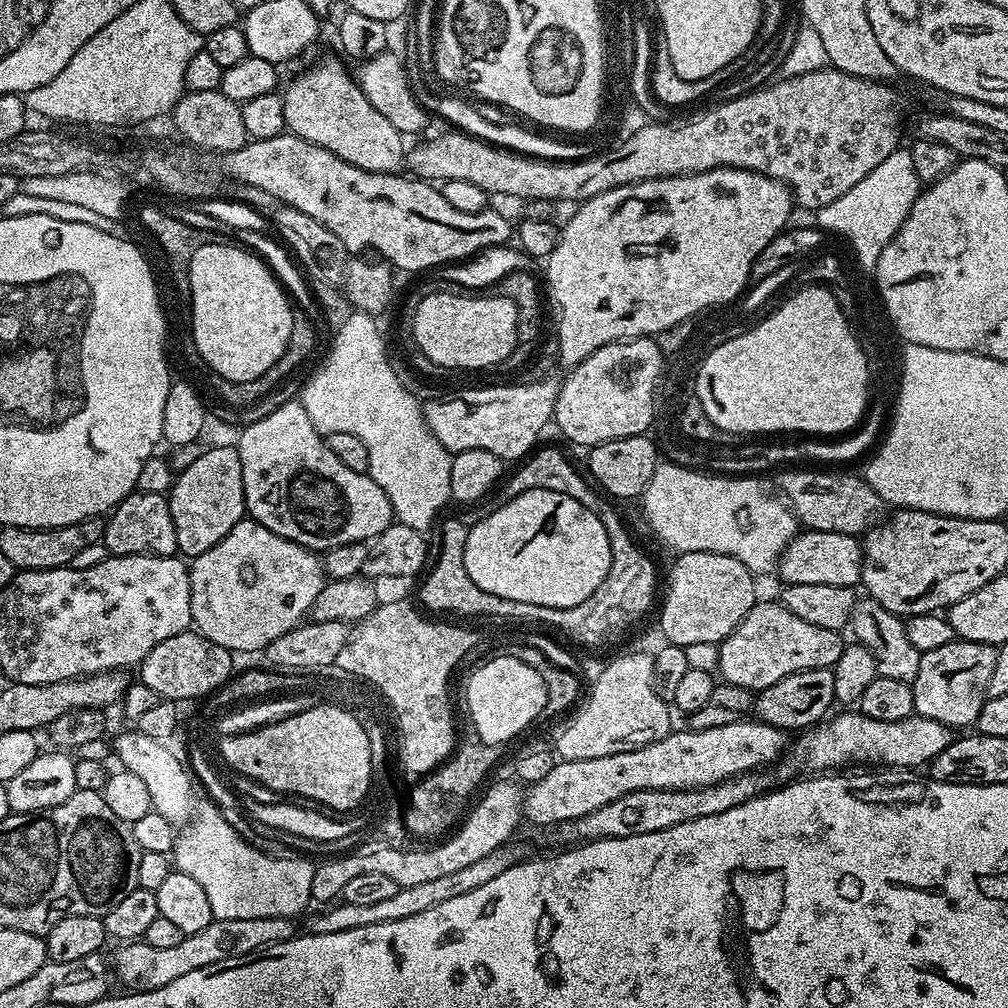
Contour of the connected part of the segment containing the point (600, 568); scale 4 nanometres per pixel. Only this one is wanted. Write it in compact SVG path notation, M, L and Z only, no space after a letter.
M528 486L525 492L505 502L468 529L466 538L466 574L470 574L474 586L482 586L498 598L510 598L514 602L526 602L547 608L569 608L586 602L606 578L610 570L612 551L606 526L596 512L590 511L582 502L561 492Z

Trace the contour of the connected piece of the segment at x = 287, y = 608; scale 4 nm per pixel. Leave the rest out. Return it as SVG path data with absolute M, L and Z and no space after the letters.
M251 518L237 522L222 542L195 557L188 577L195 631L233 654L259 653L274 638L299 628L326 583L317 553L266 530Z

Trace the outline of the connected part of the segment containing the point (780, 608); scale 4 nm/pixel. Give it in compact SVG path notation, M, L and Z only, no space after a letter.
M761 599L742 618L740 625L721 640L720 666L718 676L723 683L751 688L753 693L761 692L774 682L782 682L786 674L798 670L830 668L842 658L846 640L840 632L826 630L826 626L813 626L802 622L798 614L790 614L783 602Z

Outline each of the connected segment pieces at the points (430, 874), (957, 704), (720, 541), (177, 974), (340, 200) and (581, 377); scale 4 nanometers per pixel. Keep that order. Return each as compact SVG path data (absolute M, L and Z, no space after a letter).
M504 780L501 784L489 783L483 789L484 797L482 792L479 799L471 805L467 815L463 817L459 827L447 838L433 843L436 844L433 848L410 848L410 846L382 850L364 848L347 854L336 854L333 860L325 859L317 863L314 882L310 882L313 901L335 901L343 893L346 882L351 882L357 874L367 872L386 874L392 881L398 882L400 888L418 886L422 882L434 882L434 878L454 874L455 871L470 866L470 862L478 862L478 858L484 858L486 854L490 854L490 850L496 850L498 846L509 843L515 837L512 835L515 834L520 820L522 824L522 788L519 783L509 780Z
M954 639L938 650L922 652L917 677L912 681L915 715L934 718L946 727L959 730L975 725L988 694L990 673L994 671L997 645Z
M660 462L650 482L644 487L644 516L652 527L652 532L664 544L681 552L713 552L726 554L730 558L738 558L742 566L746 566L754 574L768 572L777 567L780 555L786 546L798 534L798 521L791 508L779 495L767 496L760 489L758 479L744 474L711 474L695 472L692 466L671 462Z
M287 916L278 918L226 918L225 920L213 920L210 926L198 930L198 934L184 936L182 942L176 943L173 948L156 948L143 942L124 942L113 956L110 956L110 967L115 979L125 984L125 989L134 992L149 992L167 986L170 982L183 978L185 974L191 974L194 970L202 970L202 966L214 966L214 962L226 962L226 958L242 958L255 952L261 952L263 948L269 948L275 944L281 944L297 935L297 921Z
M291 134L266 138L265 140L249 139L238 150L223 153L219 157L220 168L232 180L240 184L249 184L260 192L280 200L281 205L302 210L302 214L310 214L310 218L322 222L330 234L338 234L349 253L364 252L373 248L380 256L385 256L393 269L401 268L404 272L420 272L423 268L436 270L441 265L465 261L477 253L490 247L507 245L514 236L514 224L511 224L492 206L483 208L481 212L465 214L450 206L440 193L435 183L408 174L394 172L367 172L358 166L350 166L342 158L330 154L322 146L314 146L314 142L306 142Z
M638 336L631 340L616 340L613 344L607 344L598 350L594 350L594 354L590 354L581 364L576 364L570 369L567 373L568 377L566 377L565 380L561 379L559 381L560 392L556 396L556 410L554 413L555 427L560 427L561 434L564 435L570 443L581 444L581 446L584 447L584 450L591 450L602 442L610 442L611 440L617 440L618 438L642 436L643 433L640 431L640 428L644 428L645 424L648 423L649 413L651 411L652 383L656 378L657 369L663 361L664 356L660 351L657 341L647 336Z

